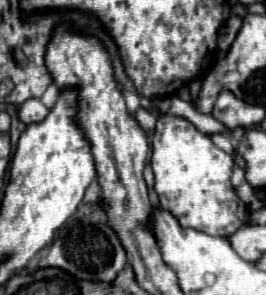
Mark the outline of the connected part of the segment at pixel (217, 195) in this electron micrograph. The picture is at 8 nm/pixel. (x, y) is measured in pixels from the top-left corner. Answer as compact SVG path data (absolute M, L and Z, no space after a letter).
M158 114L156 116L156 132L152 138L152 158L150 166L154 172L154 190L160 198L160 206L168 208L168 212L184 226L184 228L194 228L204 234L212 236L230 236L234 234L240 226L248 222L248 206L238 198L234 192L234 186L230 184L232 176L232 156L222 152L210 136L200 134L194 124L190 124L186 118L172 116L172 114Z

